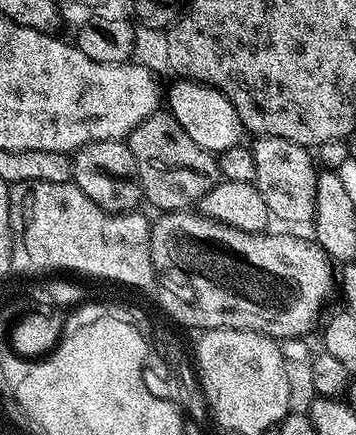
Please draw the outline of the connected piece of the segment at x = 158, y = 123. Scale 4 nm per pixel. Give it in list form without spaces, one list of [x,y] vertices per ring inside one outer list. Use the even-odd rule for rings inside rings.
[[[159,110],[144,118],[144,122],[140,122],[130,132],[128,145],[132,158],[135,159],[137,179],[141,185],[145,203],[148,202],[152,207],[158,208],[159,213],[180,212],[197,205],[198,200],[204,198],[204,194],[208,194],[208,190],[212,190],[212,186],[216,186],[219,182],[217,155],[196,146],[196,142],[192,142],[188,134],[184,134],[184,126],[176,122],[176,118],[169,110]]]

